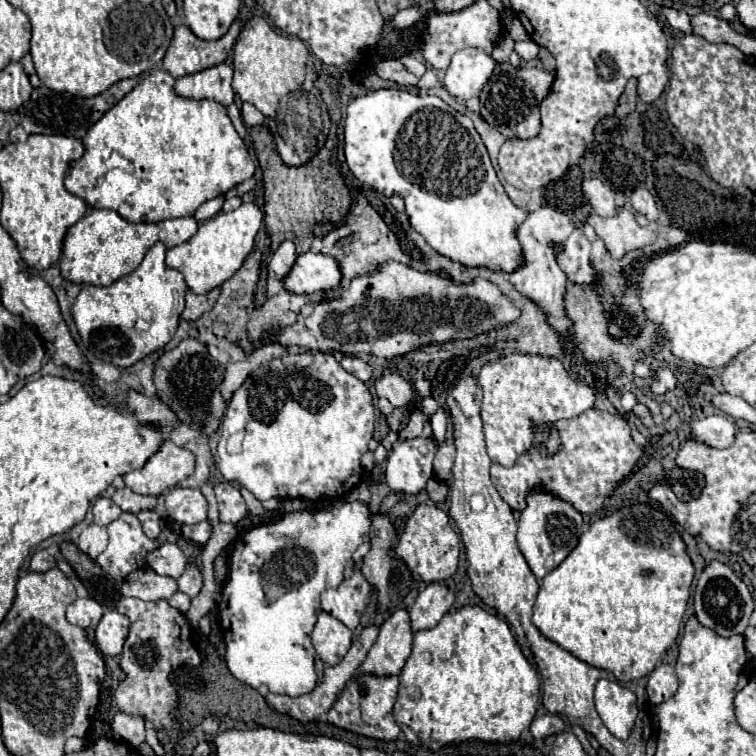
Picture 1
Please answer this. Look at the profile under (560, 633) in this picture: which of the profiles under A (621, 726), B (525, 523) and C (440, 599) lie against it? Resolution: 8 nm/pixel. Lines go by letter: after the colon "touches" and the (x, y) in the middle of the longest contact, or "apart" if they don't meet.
A: touches (620, 682)
B: touches (565, 557)
C: apart

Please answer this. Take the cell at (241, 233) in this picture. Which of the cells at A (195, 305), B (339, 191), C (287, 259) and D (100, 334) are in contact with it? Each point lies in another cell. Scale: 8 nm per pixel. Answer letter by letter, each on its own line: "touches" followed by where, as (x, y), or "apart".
A: touches (195, 292)
B: touches (262, 217)
C: apart
D: touches (175, 269)

